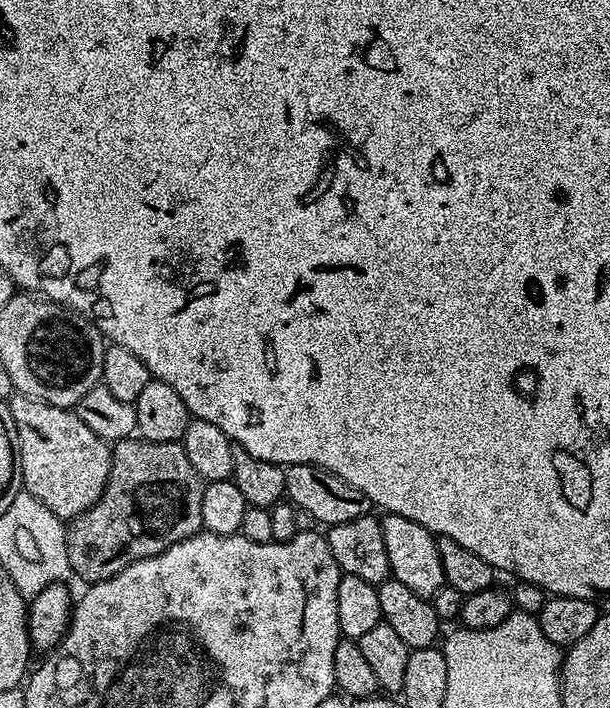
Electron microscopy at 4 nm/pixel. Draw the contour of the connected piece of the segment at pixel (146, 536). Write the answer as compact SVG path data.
M129 438L127 440L118 440L111 445L112 461L110 462L110 474L108 481L104 487L104 494L98 498L98 502L94 502L94 506L90 506L90 510L86 510L81 516L71 521L66 528L66 554L68 561L75 575L80 575L84 582L88 584L97 584L106 578L110 578L114 574L118 574L122 570L126 570L126 566L130 566L139 560L145 560L151 556L162 554L172 544L182 542L186 538L196 535L204 527L202 522L202 494L204 493L204 485L206 481L196 473L194 466L190 466L190 458L186 458L183 443L180 442L150 442L143 438Z

